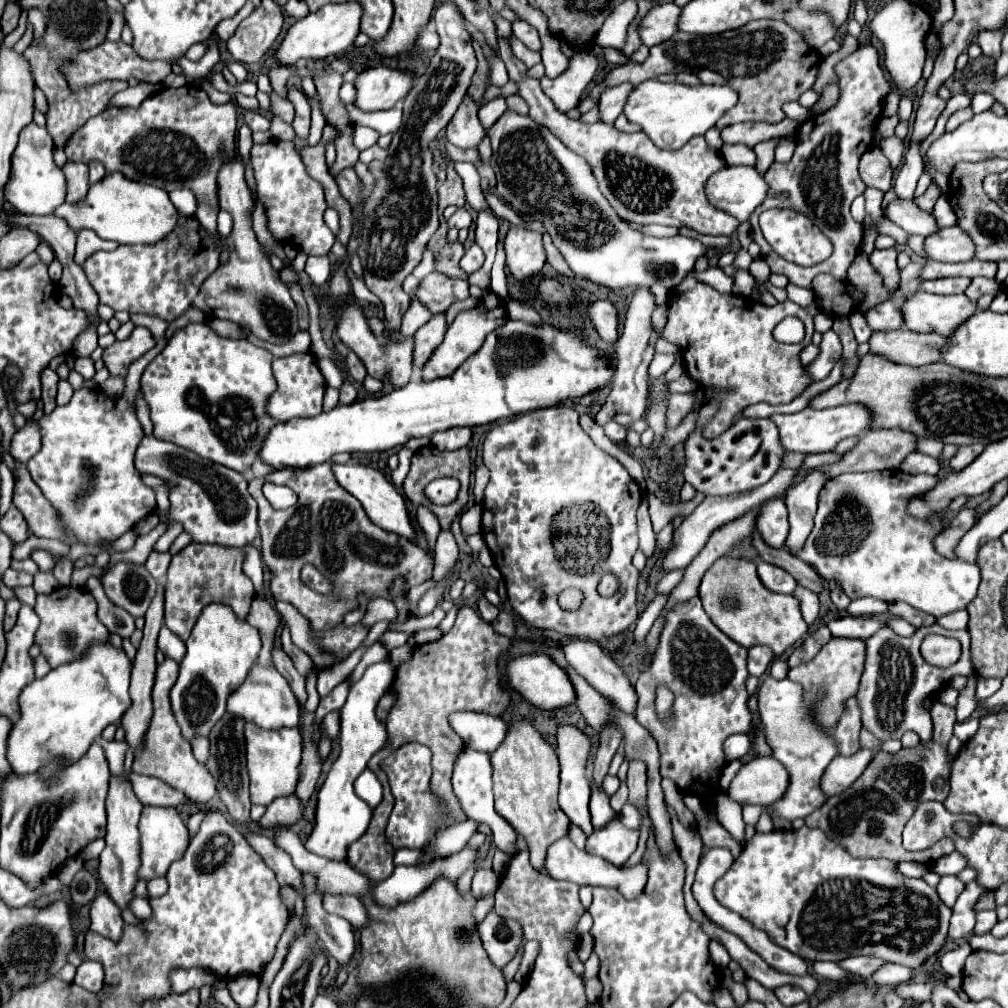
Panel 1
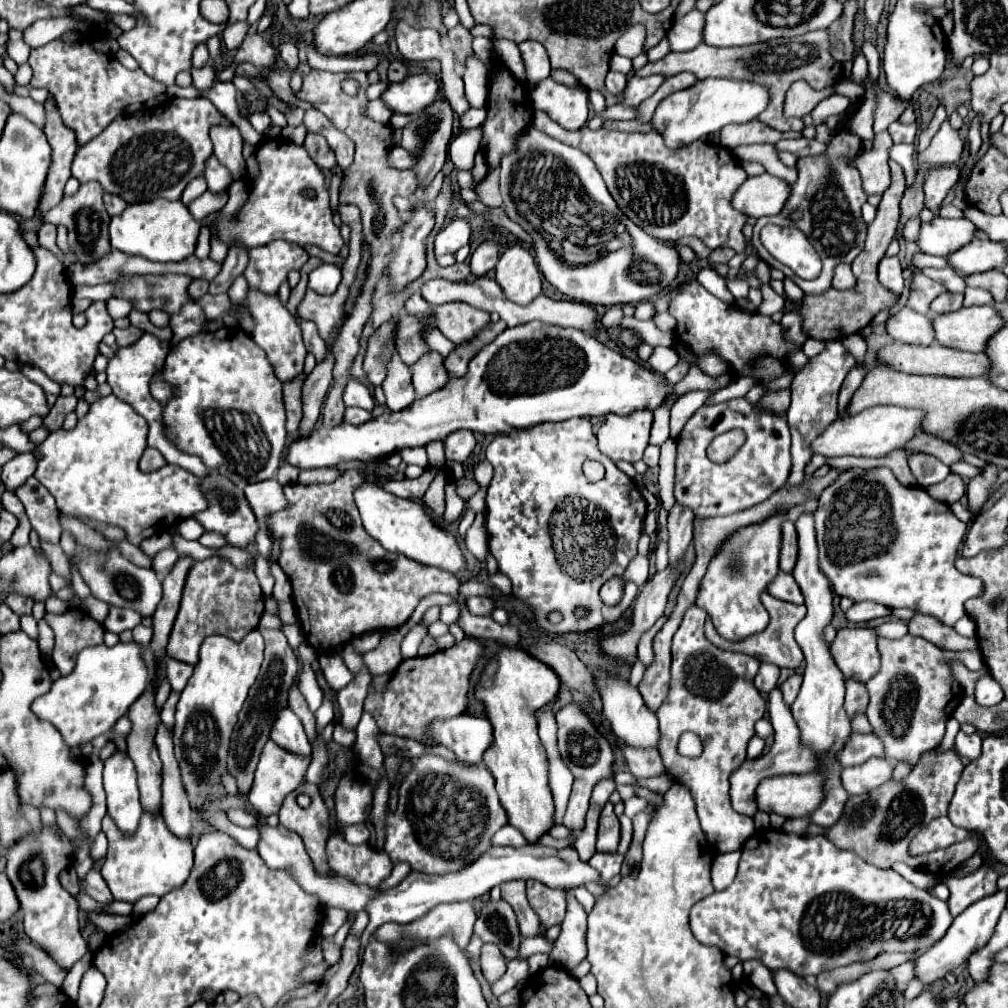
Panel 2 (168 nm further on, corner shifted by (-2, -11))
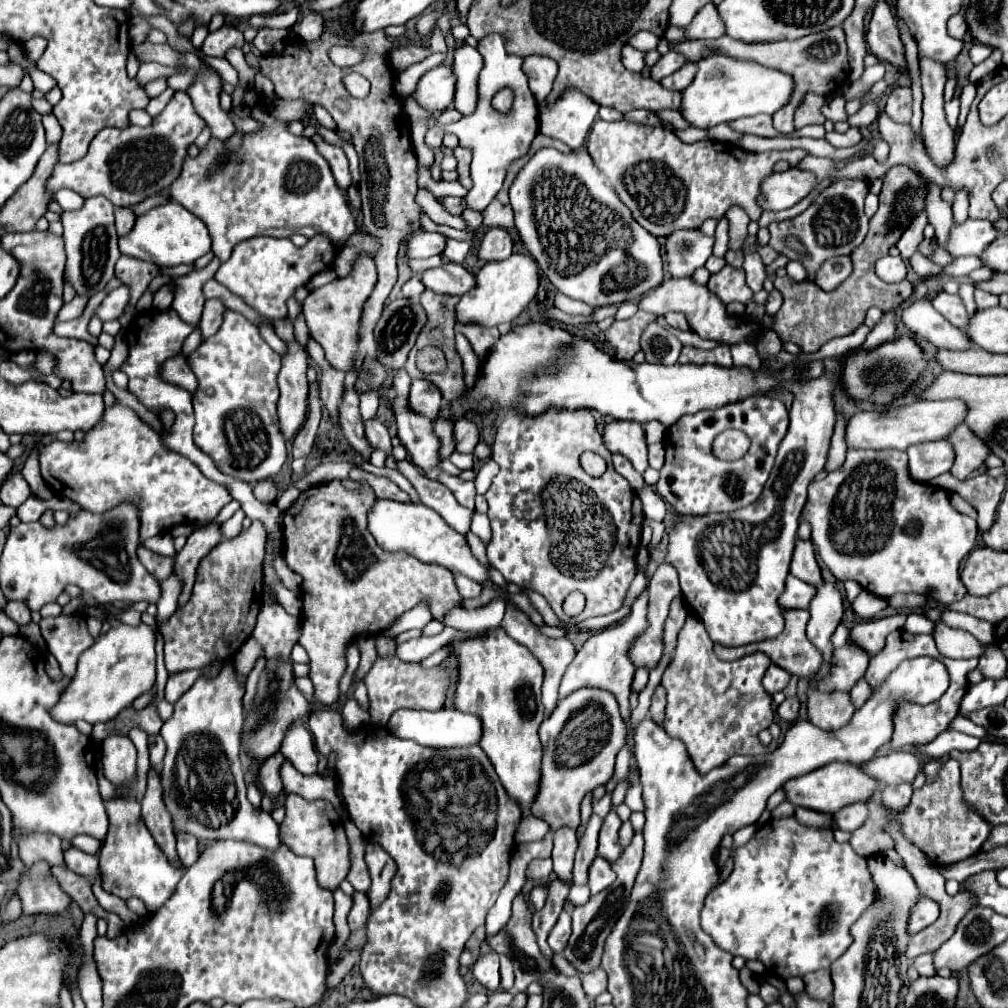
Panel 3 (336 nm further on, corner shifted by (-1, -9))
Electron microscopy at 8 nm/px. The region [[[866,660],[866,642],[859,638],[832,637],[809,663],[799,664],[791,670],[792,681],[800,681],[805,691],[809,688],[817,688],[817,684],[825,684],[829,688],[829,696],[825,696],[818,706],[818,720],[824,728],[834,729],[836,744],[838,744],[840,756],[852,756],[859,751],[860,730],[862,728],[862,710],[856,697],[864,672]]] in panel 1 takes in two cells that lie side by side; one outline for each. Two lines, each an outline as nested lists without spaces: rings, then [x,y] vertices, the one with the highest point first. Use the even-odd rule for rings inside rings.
[[[832,637],[813,660],[806,664],[799,664],[791,670],[790,678],[792,681],[800,681],[800,684],[804,685],[805,691],[809,691],[809,688],[817,688],[817,684],[825,684],[825,688],[829,688],[829,696],[825,696],[825,704],[822,700],[818,706],[818,720],[824,728],[834,729],[838,717],[842,714],[844,700],[857,695],[859,680],[861,680],[864,672],[865,660],[865,640]]]
[[[856,696],[849,697],[843,702],[843,711],[834,733],[836,737],[836,744],[838,744],[840,756],[852,756],[853,753],[859,751],[860,747],[860,730],[862,728],[862,710],[858,704]]]

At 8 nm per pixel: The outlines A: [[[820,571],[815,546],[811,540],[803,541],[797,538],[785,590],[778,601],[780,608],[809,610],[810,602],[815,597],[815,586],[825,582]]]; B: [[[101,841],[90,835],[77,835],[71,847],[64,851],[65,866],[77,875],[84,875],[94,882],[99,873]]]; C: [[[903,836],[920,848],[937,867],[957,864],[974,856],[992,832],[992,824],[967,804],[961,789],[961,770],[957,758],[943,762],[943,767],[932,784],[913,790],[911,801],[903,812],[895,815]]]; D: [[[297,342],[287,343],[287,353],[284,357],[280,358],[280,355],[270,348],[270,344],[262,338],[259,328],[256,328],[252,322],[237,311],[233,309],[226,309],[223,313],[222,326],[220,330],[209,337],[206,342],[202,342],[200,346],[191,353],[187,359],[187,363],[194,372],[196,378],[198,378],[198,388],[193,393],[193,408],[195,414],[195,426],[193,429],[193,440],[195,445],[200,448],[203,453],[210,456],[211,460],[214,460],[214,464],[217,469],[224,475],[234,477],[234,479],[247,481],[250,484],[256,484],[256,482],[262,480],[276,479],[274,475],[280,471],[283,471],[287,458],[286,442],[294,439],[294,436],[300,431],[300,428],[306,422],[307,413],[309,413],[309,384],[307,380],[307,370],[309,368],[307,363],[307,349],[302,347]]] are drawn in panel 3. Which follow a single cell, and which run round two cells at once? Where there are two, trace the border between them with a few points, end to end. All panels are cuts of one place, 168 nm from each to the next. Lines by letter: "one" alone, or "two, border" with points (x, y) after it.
A: two, border (789, 574), (802, 580), (814, 586)
B: two, border (71, 846), (76, 846), (92, 854), (98, 854)
C: one
D: two, border (281, 358), (276, 378), (279, 392), (276, 413), (279, 430), (286, 441)

